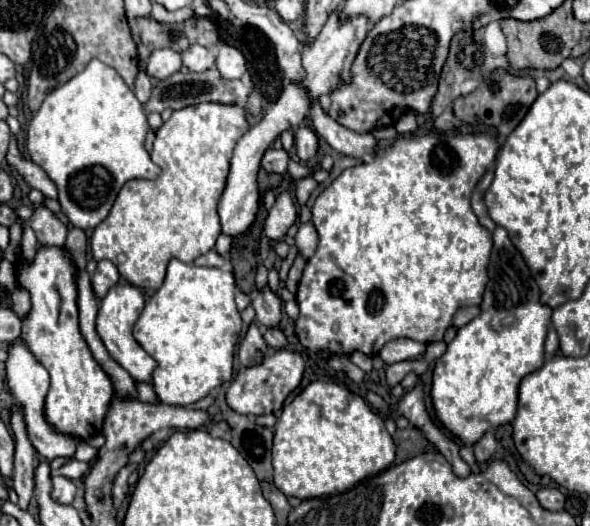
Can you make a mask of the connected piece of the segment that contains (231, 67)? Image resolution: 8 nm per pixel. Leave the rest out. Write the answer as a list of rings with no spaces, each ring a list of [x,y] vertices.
[[[220,42],[218,44],[218,56],[216,56],[216,68],[220,70],[220,74],[228,80],[234,78],[242,78],[242,74],[246,72],[246,62],[240,50],[236,50],[230,44]]]

